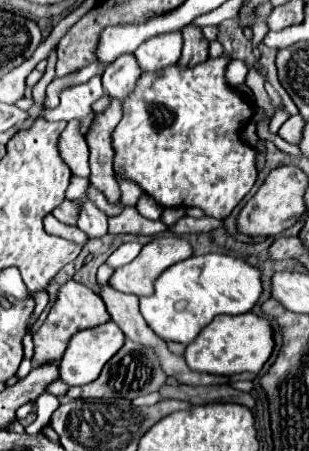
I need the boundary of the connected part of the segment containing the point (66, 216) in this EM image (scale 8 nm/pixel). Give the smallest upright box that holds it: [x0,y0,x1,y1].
[52,199,79,225]

